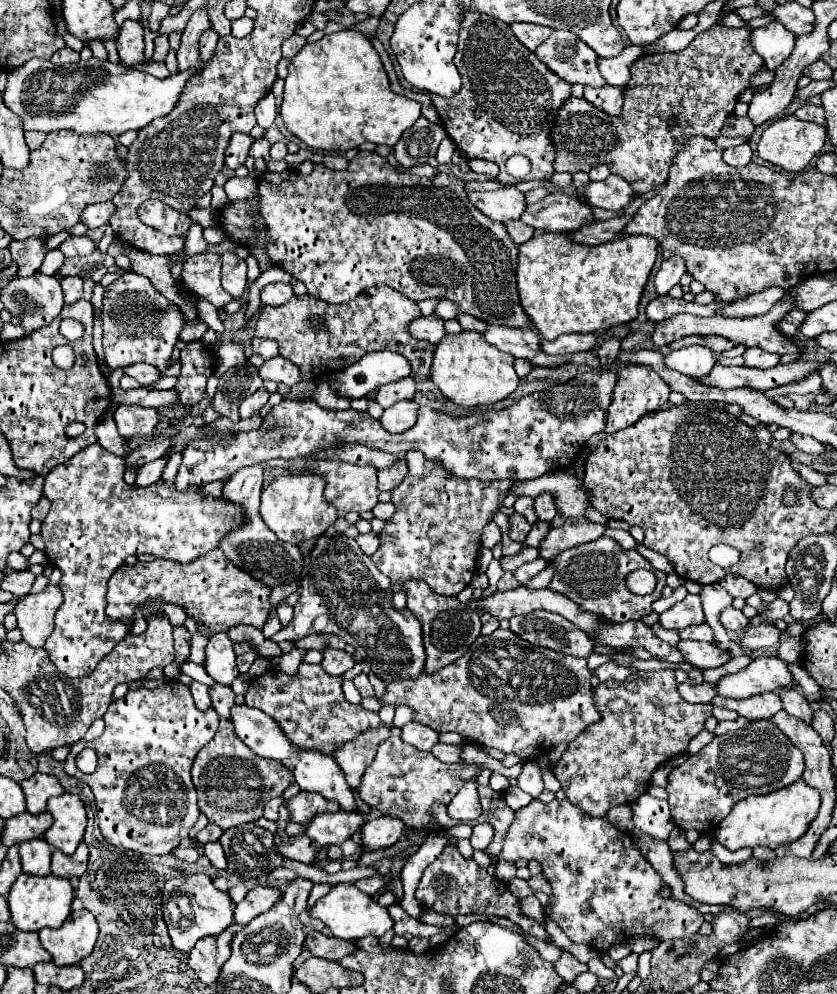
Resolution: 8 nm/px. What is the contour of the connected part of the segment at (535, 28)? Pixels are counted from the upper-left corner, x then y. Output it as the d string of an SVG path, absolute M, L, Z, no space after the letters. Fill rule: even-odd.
M510 24L510 28L514 36L532 52L552 34L552 28L538 26L538 24Z

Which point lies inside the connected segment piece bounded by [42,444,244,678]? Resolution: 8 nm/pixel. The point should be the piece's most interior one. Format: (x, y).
(96, 520)

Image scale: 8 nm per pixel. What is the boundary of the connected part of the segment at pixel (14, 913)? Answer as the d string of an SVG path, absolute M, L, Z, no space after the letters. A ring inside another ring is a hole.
M20 874L18 880L12 884L8 894L8 908L10 908L10 922L22 932L38 932L42 928L58 928L70 914L70 904L74 898L74 890L68 880L58 876L30 876Z

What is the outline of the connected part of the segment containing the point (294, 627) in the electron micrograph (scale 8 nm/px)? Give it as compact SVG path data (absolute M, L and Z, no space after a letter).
M344 534L336 536L320 536L314 542L314 548L304 564L304 576L302 576L302 586L300 586L300 600L294 606L294 618L292 622L276 632L272 636L274 642L282 640L300 640L308 634L314 632L324 632L324 634L336 634L342 640L346 640L350 646L354 646L356 656L372 670L378 678L384 682L392 680L406 680L406 678L416 678L424 670L426 654L424 654L424 644L422 644L422 626L412 616L408 610L396 610L392 604L392 584L388 576L384 576L370 556L366 556L358 542L354 538L346 538Z

